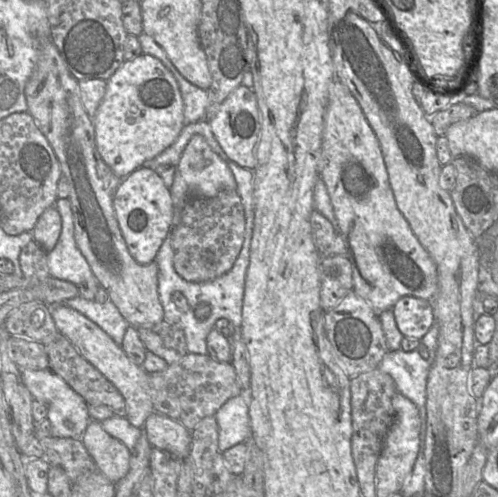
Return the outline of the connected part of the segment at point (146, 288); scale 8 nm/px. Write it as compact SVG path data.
M52 39L48 43L41 43L41 49L40 49L39 55L37 57L37 61L35 64L34 70L25 85L24 93L25 93L27 106L28 106L27 111L34 118L34 120L37 123L38 128L43 133L43 135L46 137L49 144L51 145L51 147L58 159L58 162L60 164L62 176L65 177L69 183L70 193L69 193L68 198L70 200L72 216L73 216L74 239L75 239L75 242L76 242L76 245L77 245L79 251L86 259L87 263L89 264L89 266L92 270L92 273L96 277L99 285L107 291L109 300L117 307L117 309L119 310L121 315L130 324L130 326L139 328L143 325L154 325L154 324L159 323L160 321L163 320L164 311L163 311L163 307L161 305L161 302L160 302L159 296L158 296L158 265L154 261L147 265L141 265L134 260L134 258L131 256L131 254L128 251L128 248L126 246L126 243L125 243L122 233L120 231L120 228L119 228L116 216L115 216L115 212L114 212L114 207L113 207L114 194L115 194L116 189L119 186L122 178L115 175L114 172L110 169L110 167L100 157L100 155L97 151L97 148L96 148L96 144L95 144L95 131L94 131L93 120L87 114L87 112L85 111L85 109L82 105L78 81L69 72L62 56L60 55L58 49L56 48Z

